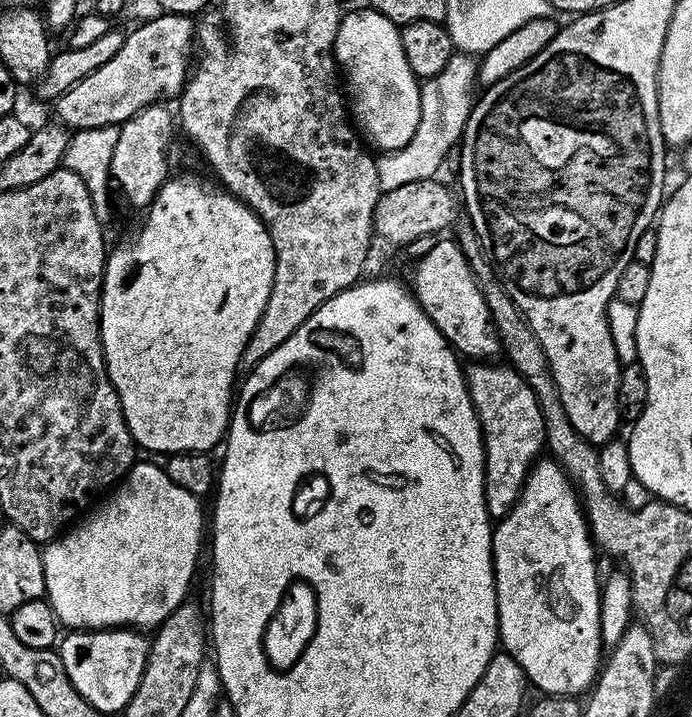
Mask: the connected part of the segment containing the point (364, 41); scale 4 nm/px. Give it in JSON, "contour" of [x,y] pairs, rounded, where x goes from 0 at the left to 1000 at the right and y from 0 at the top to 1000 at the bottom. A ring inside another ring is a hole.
{"contour":[[[533,11],[514,17],[503,15],[493,24],[488,47],[484,50],[486,88],[494,96],[506,146],[506,156],[522,191],[548,211],[572,211],[591,198],[604,179],[608,165],[608,131],[605,110],[592,98],[581,71],[577,38],[556,21]]]}

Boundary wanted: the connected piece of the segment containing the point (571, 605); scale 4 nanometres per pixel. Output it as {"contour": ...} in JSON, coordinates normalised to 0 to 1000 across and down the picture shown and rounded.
{"contour":[[[796,639],[776,640],[763,657],[760,672],[751,685],[749,700],[724,725],[715,727],[711,738],[711,794],[717,802],[717,844],[720,845],[720,883],[721,897],[727,908],[734,909],[754,929],[762,953],[775,960],[782,960],[782,967],[792,971],[814,971],[816,974],[837,972],[837,965],[848,967],[854,961],[868,930],[870,930],[870,900],[867,895],[867,828],[870,824],[870,809],[861,805],[861,787],[855,780],[864,774],[858,763],[858,749],[853,741],[853,725],[844,713],[837,690],[827,668],[816,660],[815,654]]]}

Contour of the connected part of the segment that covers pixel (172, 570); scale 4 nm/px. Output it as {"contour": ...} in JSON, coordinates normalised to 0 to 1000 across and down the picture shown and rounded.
{"contour":[[[192,646],[184,664],[160,682],[159,690],[150,695],[158,697],[146,696],[114,729],[62,760],[66,837],[82,866],[91,874],[94,870],[94,877],[195,873],[208,879],[218,865],[231,868],[246,858],[273,830],[272,813],[283,798],[289,752],[298,748],[296,710],[295,714],[289,710],[290,699],[285,693],[246,672],[241,657],[233,649],[230,653],[225,647],[202,646]]]}

